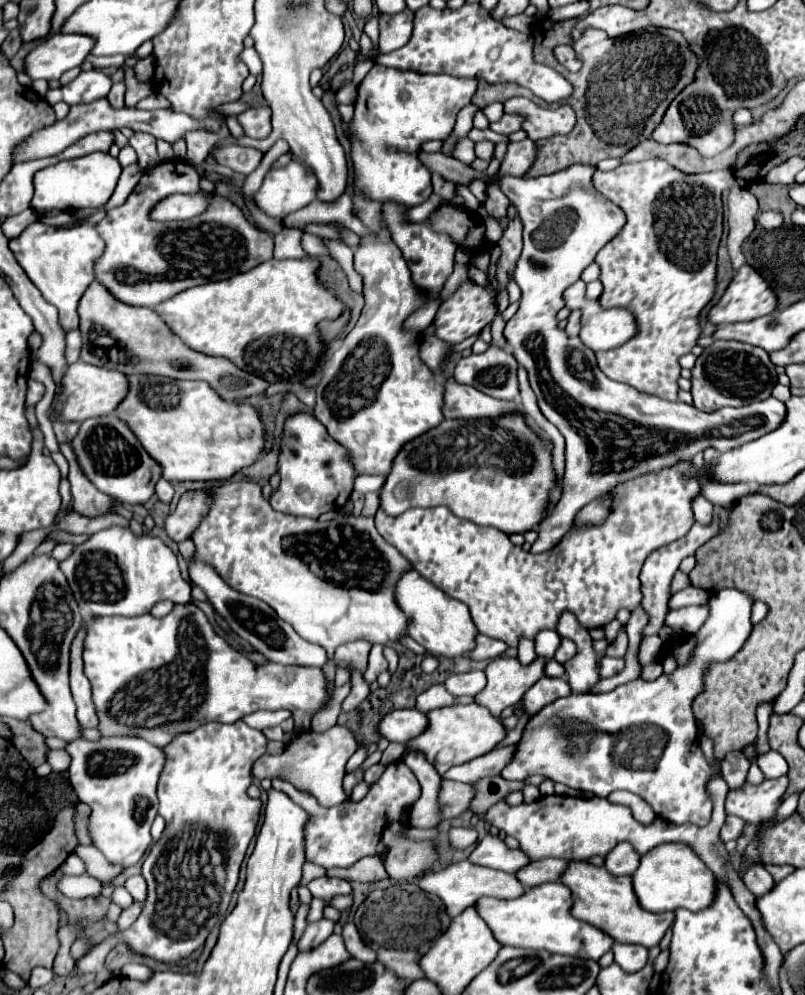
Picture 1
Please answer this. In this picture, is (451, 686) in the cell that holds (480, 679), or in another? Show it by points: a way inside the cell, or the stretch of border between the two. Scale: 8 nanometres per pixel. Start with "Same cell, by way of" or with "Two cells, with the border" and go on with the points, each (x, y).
Same cell, by way of (463, 688)

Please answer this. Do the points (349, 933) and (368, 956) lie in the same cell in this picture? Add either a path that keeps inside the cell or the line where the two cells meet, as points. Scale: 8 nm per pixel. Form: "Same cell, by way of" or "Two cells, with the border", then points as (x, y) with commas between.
Same cell, by way of (355, 946)

